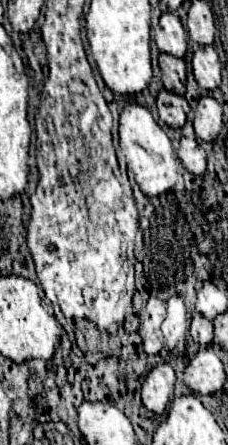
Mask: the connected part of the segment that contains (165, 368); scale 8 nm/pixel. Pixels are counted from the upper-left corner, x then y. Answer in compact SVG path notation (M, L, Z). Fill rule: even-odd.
M159 363L155 365L149 375L145 377L143 385L141 385L141 399L143 405L161 415L167 407L167 403L171 401L173 395L173 385L175 385L175 371L169 363Z

